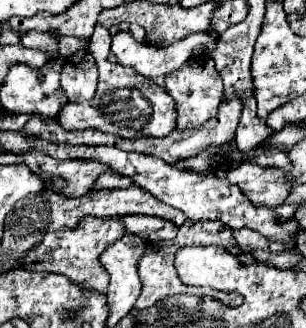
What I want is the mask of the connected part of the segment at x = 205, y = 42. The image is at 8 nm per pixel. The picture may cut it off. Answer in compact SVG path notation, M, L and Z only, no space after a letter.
M120 31L112 37L112 53L114 53L116 61L120 65L134 67L140 75L146 75L150 79L156 79L160 75L168 75L170 71L182 67L184 61L188 61L188 59L198 59L200 51L202 51L202 55L212 55L214 45L216 45L216 39L210 37L208 33L192 33L190 37L184 37L182 41L174 41L170 47L162 47L162 49L146 45L146 43L138 43L132 37L132 33L128 33L128 31Z

